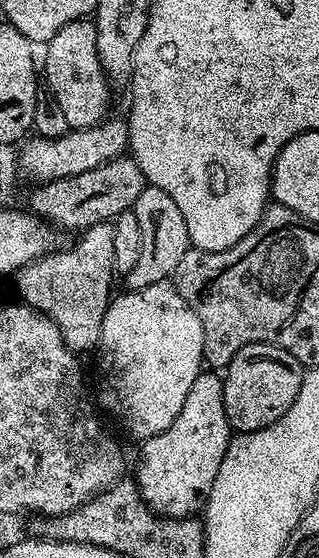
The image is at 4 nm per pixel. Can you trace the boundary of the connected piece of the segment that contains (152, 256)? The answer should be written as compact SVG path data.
M146 186L143 194L135 198L131 211L139 222L140 232L145 237L151 238L151 242L146 242L143 246L143 252L139 254L139 260L135 262L135 266L131 266L131 270L123 276L126 289L140 290L152 284L168 281L179 266L183 254L189 252L191 245L187 234L187 222L183 222L183 214L179 206L175 206L171 194L167 194L164 190Z

